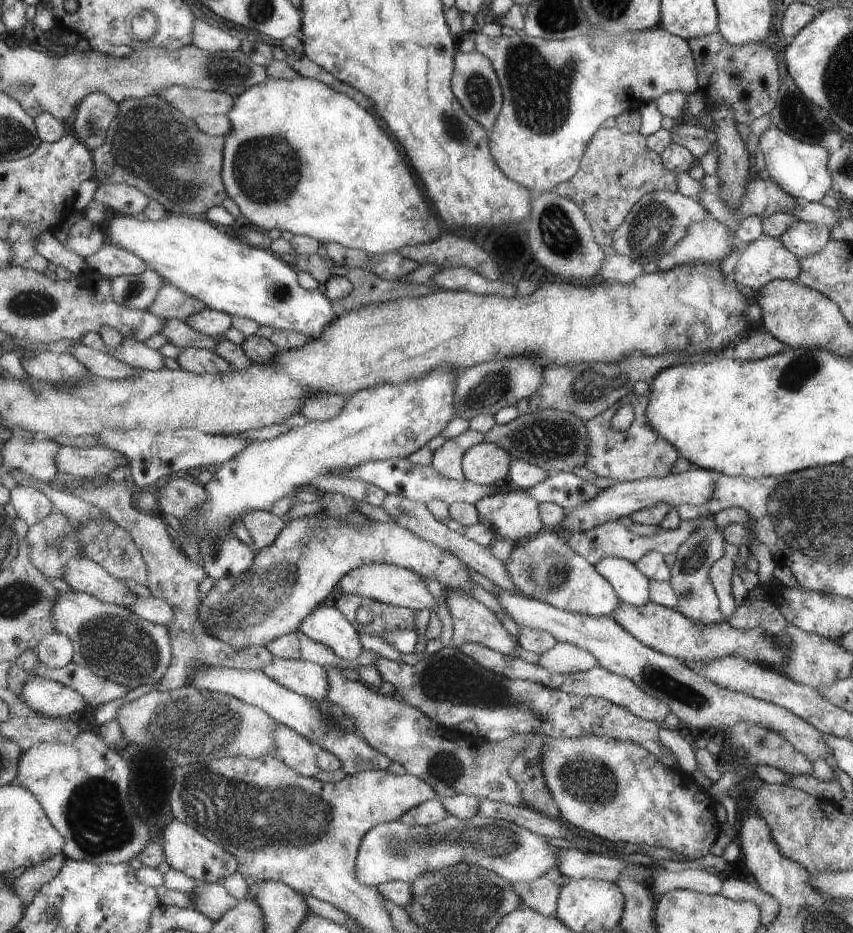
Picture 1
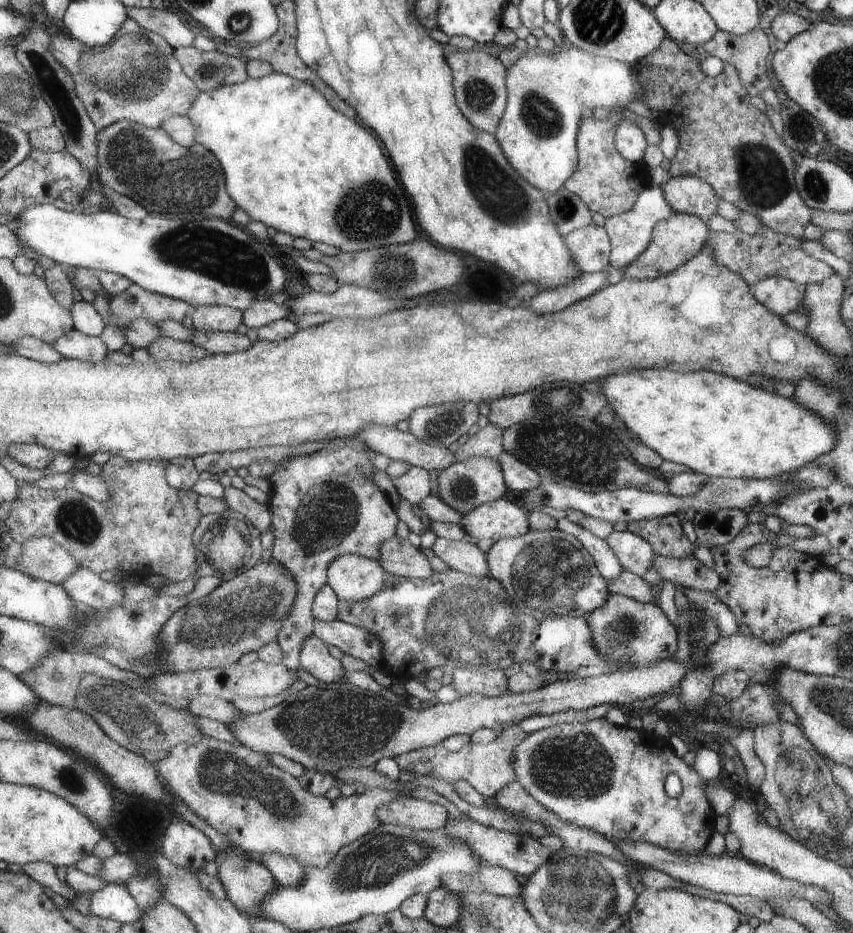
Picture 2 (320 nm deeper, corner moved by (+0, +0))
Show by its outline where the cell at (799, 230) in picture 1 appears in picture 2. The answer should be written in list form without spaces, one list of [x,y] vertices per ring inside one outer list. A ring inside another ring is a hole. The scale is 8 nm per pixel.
[[[665,38],[653,53],[633,64],[633,74],[643,84],[643,94],[639,100],[651,110],[651,116],[657,118],[658,124],[671,122],[671,126],[681,126],[675,132],[679,140],[677,152],[673,154],[667,170],[671,177],[697,176],[712,187],[719,199],[733,204],[742,212],[753,214],[763,227],[790,238],[793,243],[802,239],[813,210],[808,208],[796,191],[794,178],[797,158],[787,151],[780,136],[775,134],[766,114],[751,106],[748,91],[741,84],[735,66],[725,62],[719,74],[708,77],[700,70],[699,60],[681,52],[675,40]]]

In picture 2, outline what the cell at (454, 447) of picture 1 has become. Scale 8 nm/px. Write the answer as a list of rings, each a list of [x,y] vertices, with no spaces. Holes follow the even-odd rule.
[[[488,422],[475,434],[461,440],[454,452],[454,460],[462,461],[469,457],[496,459],[502,451],[503,431],[499,425]]]

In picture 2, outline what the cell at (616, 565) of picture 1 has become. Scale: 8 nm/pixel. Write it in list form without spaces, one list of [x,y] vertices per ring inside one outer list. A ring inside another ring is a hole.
[[[567,517],[557,520],[555,529],[574,536],[584,545],[585,550],[592,555],[596,569],[600,571],[605,580],[616,577],[616,574],[621,572],[622,566],[611,548],[609,548],[608,543],[605,542],[605,539],[597,538],[591,531],[585,530],[584,527],[571,522]]]

